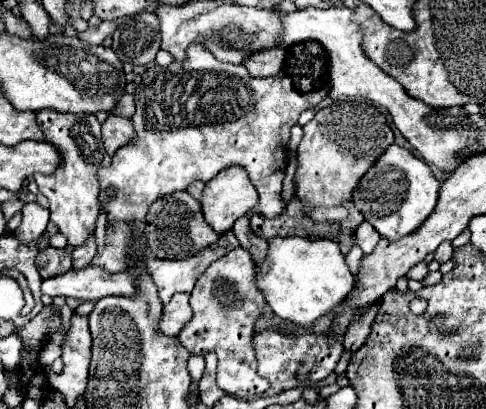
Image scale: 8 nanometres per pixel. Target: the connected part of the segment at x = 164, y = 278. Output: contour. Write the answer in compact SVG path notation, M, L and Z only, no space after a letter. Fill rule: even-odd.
M226 232L216 248L206 248L186 260L148 260L144 262L142 270L146 270L152 276L162 304L168 304L172 294L192 292L196 280L204 274L204 270L236 246L236 236L232 232Z

